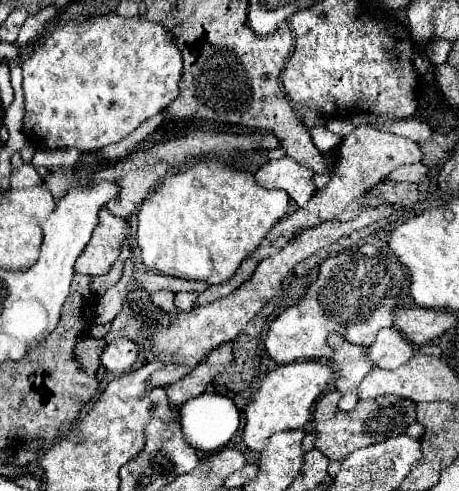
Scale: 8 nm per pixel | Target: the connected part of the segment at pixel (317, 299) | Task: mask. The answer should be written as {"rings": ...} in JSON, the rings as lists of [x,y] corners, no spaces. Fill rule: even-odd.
{"rings":[[[365,228],[345,234],[345,250],[327,258],[319,268],[319,278],[307,290],[303,300],[287,308],[271,324],[265,336],[265,350],[277,364],[297,360],[331,358],[327,336],[339,332],[353,344],[371,346],[381,328],[393,326],[397,298],[405,290],[407,272],[387,246],[379,246],[365,236]]]}

